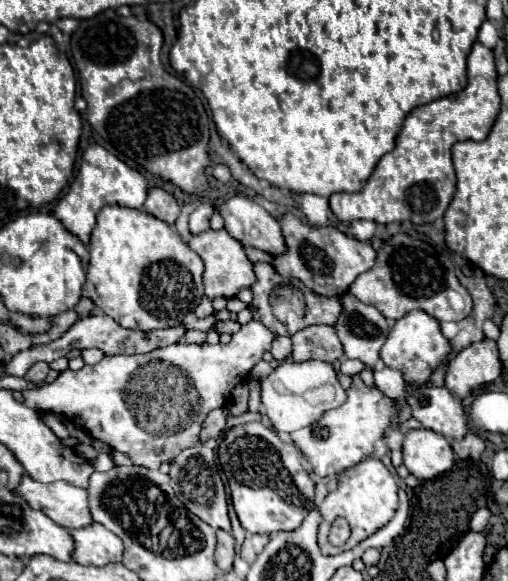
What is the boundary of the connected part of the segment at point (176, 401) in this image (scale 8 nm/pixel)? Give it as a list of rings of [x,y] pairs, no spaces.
[[[250,320],[244,324],[228,344],[170,344],[166,348],[156,348],[146,354],[132,354],[132,356],[104,356],[102,362],[94,366],[84,366],[80,370],[64,370],[60,376],[42,388],[26,390],[24,404],[38,410],[38,412],[52,412],[62,414],[70,422],[82,420],[82,430],[88,432],[92,438],[106,442],[112,450],[124,452],[136,466],[144,468],[160,468],[162,462],[172,462],[180,450],[200,444],[200,428],[206,420],[206,414],[214,408],[222,408],[230,400],[230,392],[236,384],[244,380],[244,374],[252,370],[254,364],[262,360],[262,354],[270,350],[274,334],[258,324],[258,320]]]

